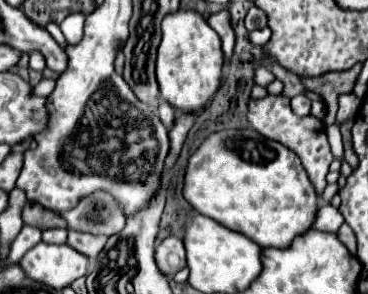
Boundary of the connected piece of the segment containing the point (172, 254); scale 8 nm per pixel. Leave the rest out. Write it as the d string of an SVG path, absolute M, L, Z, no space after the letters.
M169 236L155 246L155 262L161 274L173 278L175 272L185 268L185 248L181 238Z

